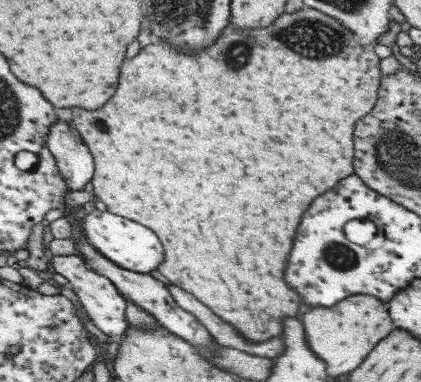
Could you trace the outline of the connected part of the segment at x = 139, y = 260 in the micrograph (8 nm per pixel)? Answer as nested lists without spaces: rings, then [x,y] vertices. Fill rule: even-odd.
[[[94,209],[90,216],[86,217],[86,236],[90,242],[106,254],[106,258],[114,260],[116,264],[128,270],[150,274],[152,270],[160,270],[162,264],[166,262],[166,248],[162,244],[162,239],[158,236],[157,231],[152,230],[145,223],[136,222],[134,219],[123,217],[122,215]]]

